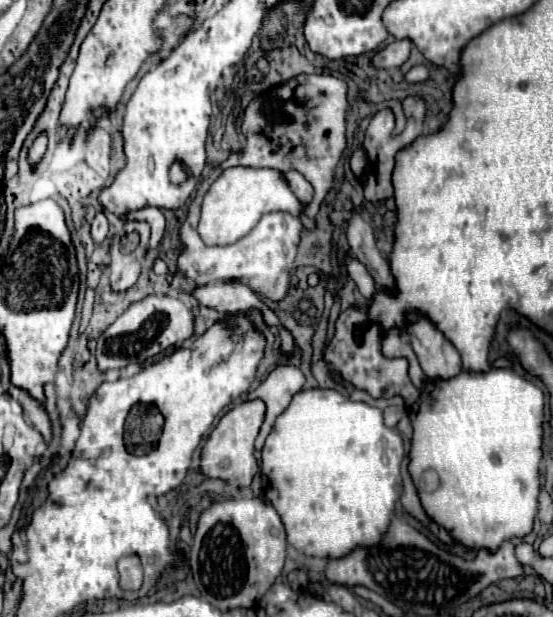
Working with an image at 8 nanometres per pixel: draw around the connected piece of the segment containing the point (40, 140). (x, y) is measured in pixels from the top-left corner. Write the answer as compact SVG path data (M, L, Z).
M40 134L36 140L33 141L31 147L28 151L28 160L30 160L30 164L32 164L32 168L36 168L36 166L41 162L48 144L48 136L47 134Z

